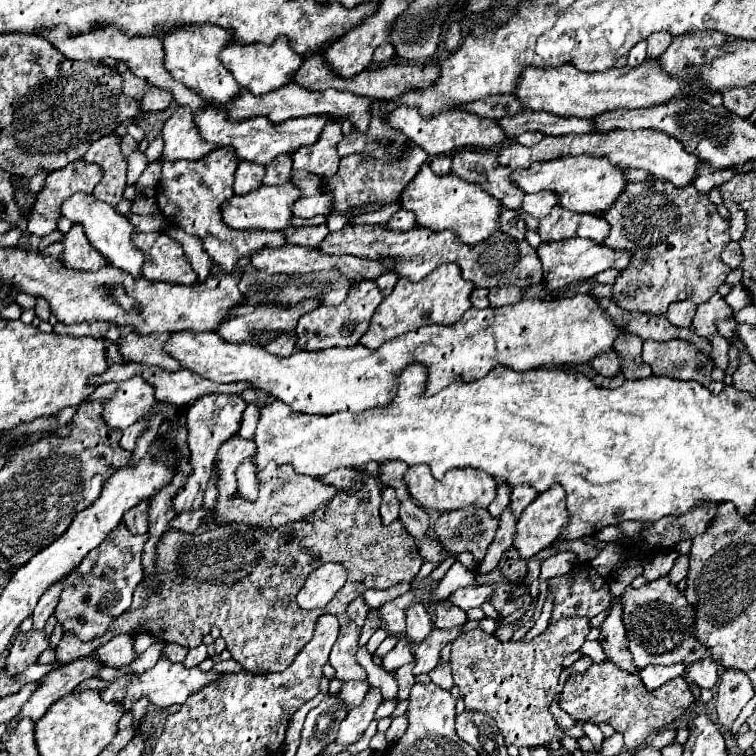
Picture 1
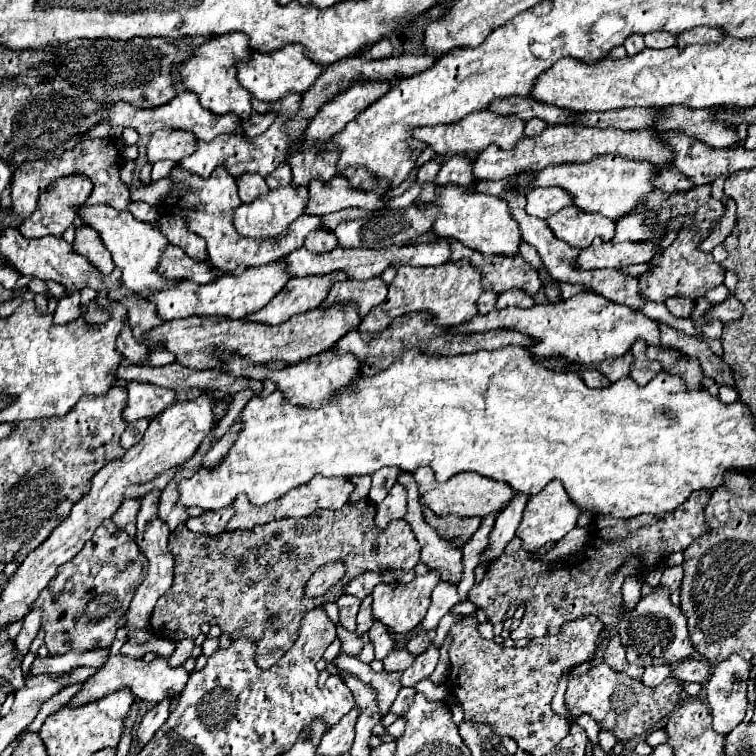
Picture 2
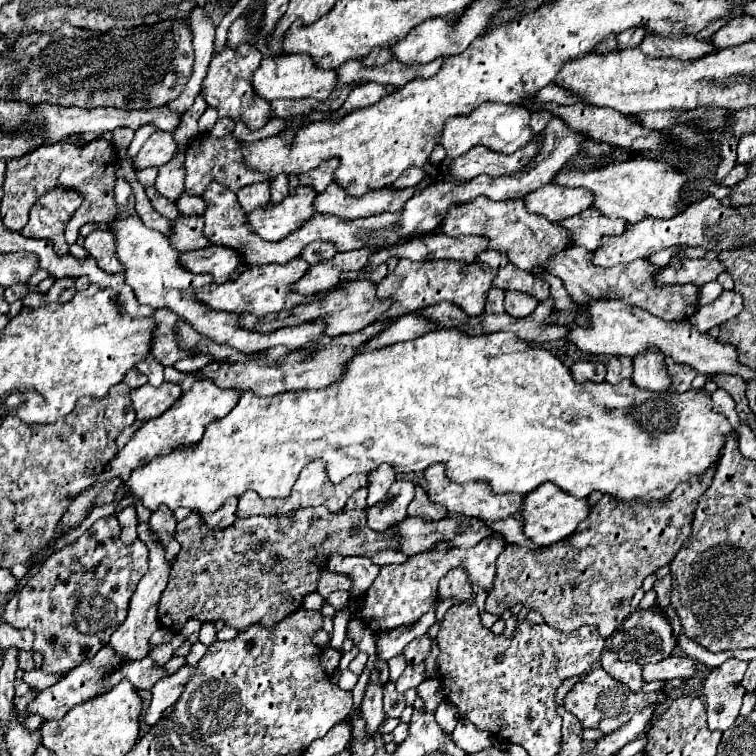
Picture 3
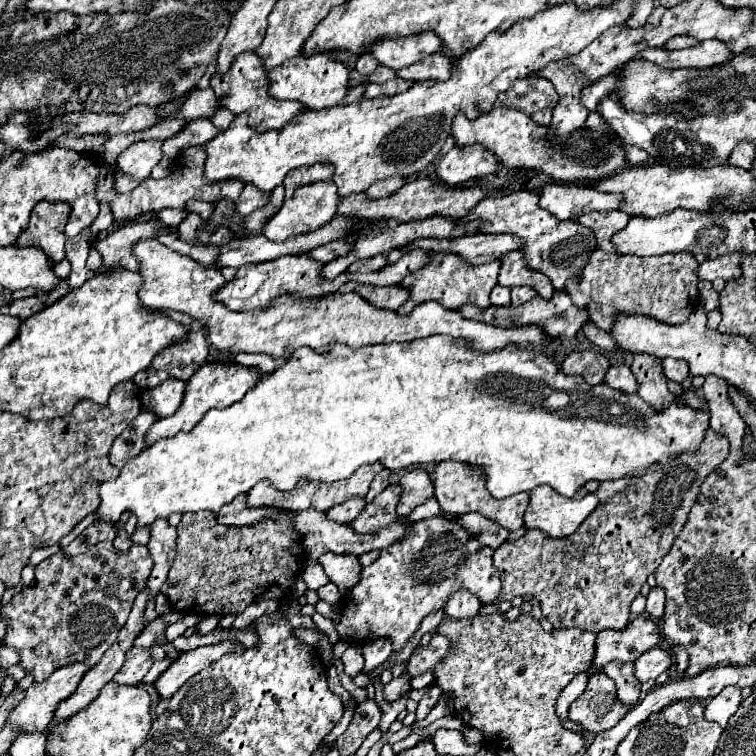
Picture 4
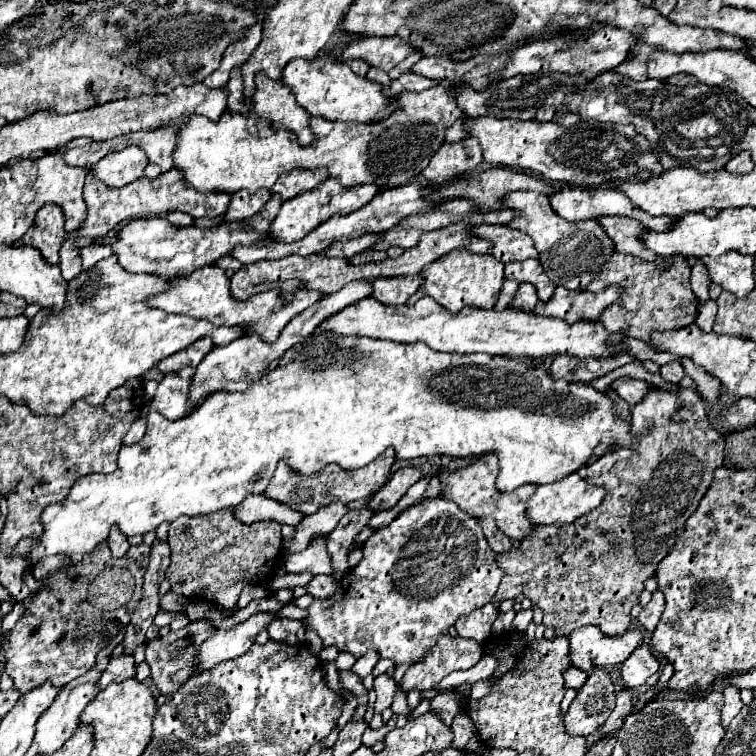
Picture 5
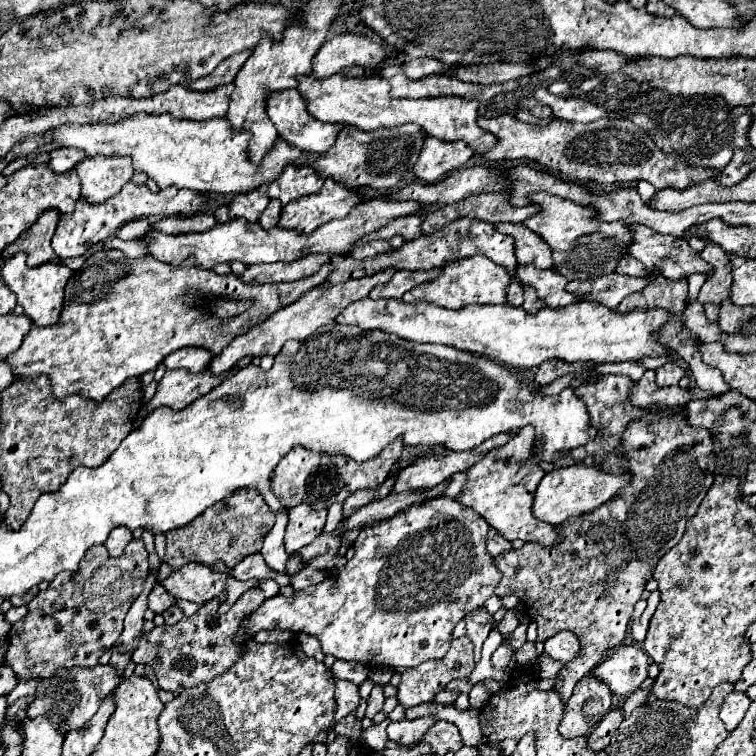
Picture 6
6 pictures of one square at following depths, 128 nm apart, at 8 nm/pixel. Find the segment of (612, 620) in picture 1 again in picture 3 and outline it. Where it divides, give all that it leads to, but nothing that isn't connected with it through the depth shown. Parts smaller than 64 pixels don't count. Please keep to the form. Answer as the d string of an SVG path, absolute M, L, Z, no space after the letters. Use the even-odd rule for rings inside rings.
M612 650L602 654L600 664L614 680L620 680L632 692L638 692L642 688L642 666L640 664L636 664L636 662L622 662Z

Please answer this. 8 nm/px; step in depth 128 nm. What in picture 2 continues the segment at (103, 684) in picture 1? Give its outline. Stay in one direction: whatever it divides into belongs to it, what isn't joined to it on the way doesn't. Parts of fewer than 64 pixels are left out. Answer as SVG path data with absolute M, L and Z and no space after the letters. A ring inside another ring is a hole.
M80 683L73 684L62 689L58 694L46 700L42 704L41 709L36 718L28 726L27 730L29 730L30 732L38 733L46 718L50 714L53 714L58 710L60 710L60 708L64 707L74 696L74 694L77 694L79 691L80 691Z

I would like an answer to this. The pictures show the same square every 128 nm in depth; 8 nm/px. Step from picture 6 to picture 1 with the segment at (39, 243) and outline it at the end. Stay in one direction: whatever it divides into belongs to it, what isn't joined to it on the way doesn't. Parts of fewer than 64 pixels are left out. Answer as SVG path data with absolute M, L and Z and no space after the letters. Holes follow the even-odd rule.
M76 160L72 164L68 164L66 168L60 168L56 172L50 172L48 178L46 178L46 184L44 188L40 190L38 198L36 198L36 208L32 208L30 212L30 218L28 218L28 232L34 234L34 236L48 236L56 230L58 226L58 220L62 218L62 212L60 212L60 206L62 202L76 194L76 192L84 192L84 194L92 194L94 186L100 182L102 178L102 170L96 166L96 164L84 164L82 160Z

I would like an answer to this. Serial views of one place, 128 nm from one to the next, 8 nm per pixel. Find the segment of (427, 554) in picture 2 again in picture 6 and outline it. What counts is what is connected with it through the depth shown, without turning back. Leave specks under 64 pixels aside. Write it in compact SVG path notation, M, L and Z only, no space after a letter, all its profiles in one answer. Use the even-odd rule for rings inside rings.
M486 608L470 612L466 618L466 634L474 642L474 660L480 660L480 648L492 630L492 614Z

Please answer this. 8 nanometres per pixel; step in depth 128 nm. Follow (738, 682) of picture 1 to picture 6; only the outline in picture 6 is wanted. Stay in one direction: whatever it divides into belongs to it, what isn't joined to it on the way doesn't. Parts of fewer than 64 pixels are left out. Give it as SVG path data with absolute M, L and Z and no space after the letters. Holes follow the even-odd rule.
M740 692L728 694L728 698L724 700L724 706L720 710L720 718L726 724L728 732L732 732L740 724L748 706L750 706L750 698L746 694L740 694Z

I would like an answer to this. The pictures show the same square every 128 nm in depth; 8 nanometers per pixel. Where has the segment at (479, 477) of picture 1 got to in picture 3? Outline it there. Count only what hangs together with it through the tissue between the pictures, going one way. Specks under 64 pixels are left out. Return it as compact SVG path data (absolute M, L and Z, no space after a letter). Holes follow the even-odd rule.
M432 464L426 470L426 480L428 480L430 500L442 504L450 512L458 512L458 514L464 514L464 516L474 516L474 518L480 518L484 522L506 520L506 518L512 518L516 514L520 516L520 512L522 512L522 502L524 502L522 494L492 494L484 482L456 484L452 480L448 480L448 476L444 474L442 464Z

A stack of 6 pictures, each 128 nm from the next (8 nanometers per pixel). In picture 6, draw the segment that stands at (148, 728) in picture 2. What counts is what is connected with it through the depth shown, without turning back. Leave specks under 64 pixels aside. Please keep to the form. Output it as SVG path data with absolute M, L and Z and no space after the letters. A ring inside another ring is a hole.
M446 496L410 506L390 520L362 528L354 542L354 556L346 562L344 570L330 574L324 582L308 586L294 596L276 594L264 600L264 604L244 620L236 640L242 640L248 634L254 636L264 628L292 630L316 636L324 654L340 660L374 664L368 668L412 668L426 660L444 658L456 622L470 610L480 608L494 594L494 588L502 578L502 572L494 566L494 560L484 546L488 530L490 526L480 514Z

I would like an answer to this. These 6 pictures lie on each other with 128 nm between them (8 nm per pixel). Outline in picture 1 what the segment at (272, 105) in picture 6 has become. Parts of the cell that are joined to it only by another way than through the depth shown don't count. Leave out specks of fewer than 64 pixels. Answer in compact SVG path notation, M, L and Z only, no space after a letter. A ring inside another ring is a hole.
M204 24L200 28L184 26L184 28L170 30L170 34L168 32L160 34L160 40L164 44L166 70L186 88L196 92L202 100L206 100L210 106L224 106L238 98L240 86L236 84L232 72L228 72L228 68L224 68L224 64L220 64L218 58L220 48L232 42L232 30L216 28L212 24Z

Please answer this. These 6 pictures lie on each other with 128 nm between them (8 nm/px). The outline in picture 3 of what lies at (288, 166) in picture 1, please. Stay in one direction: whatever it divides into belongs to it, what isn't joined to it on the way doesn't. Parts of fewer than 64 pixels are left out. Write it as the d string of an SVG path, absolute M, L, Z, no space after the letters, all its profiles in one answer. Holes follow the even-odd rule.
M276 176L276 180L270 182L270 202L272 204L278 204L282 202L286 196L288 196L288 178L286 176Z

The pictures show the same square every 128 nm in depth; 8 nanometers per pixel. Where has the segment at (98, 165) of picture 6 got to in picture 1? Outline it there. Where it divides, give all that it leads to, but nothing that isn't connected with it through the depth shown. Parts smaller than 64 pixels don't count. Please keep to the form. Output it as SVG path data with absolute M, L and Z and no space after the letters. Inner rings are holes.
M178 108L172 118L166 120L162 128L164 150L160 160L200 160L214 144L208 144L198 134L198 128L192 124L192 110Z

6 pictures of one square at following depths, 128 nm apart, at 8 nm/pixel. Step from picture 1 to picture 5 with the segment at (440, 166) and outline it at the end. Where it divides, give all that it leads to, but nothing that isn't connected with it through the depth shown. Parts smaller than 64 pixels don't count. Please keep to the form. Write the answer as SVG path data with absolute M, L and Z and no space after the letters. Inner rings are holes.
M328 178L318 188L302 192L300 196L294 196L292 200L284 202L278 216L274 218L274 222L270 226L270 236L274 236L276 240L284 240L284 242L296 242L296 240L304 238L308 232L312 232L318 224L332 218L334 214L348 214L348 212L354 212L356 208L362 208L364 204L368 204L372 200L372 196L376 192L378 192L378 186L374 186L374 184L360 186L360 188L344 188L344 186L340 186L338 180Z

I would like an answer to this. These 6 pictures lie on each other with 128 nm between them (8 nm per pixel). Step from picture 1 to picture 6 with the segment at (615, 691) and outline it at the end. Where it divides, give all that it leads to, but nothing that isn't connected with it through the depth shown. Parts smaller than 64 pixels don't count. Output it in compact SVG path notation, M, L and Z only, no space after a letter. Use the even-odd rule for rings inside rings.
M584 676L570 700L566 702L564 716L560 722L560 734L564 738L588 736L596 724L612 710L612 694L602 680Z

